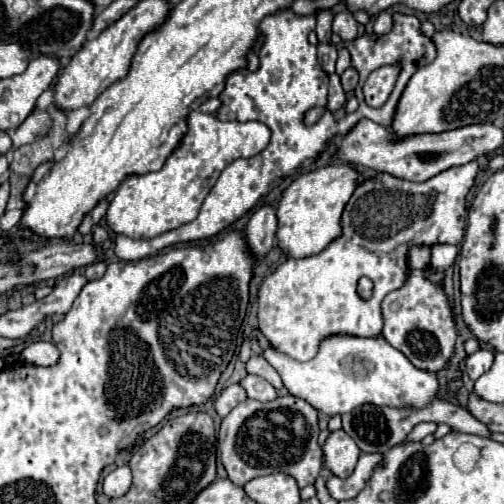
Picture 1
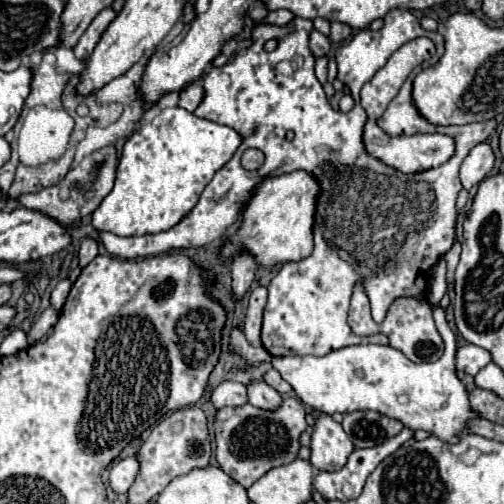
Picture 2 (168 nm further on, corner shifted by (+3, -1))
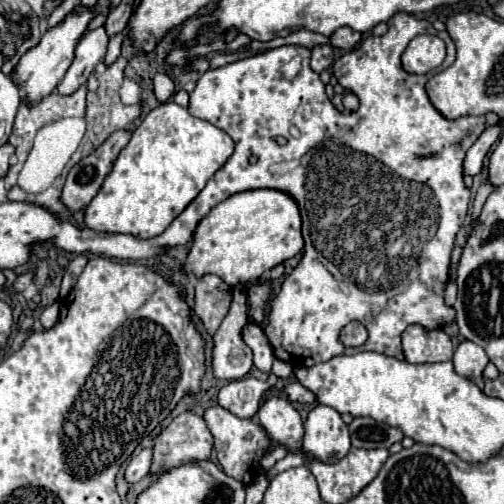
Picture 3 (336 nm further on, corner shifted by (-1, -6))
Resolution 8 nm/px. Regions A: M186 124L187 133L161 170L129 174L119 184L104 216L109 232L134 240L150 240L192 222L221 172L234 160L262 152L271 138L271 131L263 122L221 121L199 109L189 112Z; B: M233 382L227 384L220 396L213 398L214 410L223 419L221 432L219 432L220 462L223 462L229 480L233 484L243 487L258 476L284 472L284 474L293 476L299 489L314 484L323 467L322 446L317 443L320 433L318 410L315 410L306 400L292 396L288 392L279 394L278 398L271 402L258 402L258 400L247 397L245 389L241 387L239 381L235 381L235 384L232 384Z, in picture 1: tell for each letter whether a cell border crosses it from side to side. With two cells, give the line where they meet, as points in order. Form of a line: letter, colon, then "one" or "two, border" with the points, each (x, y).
A: one
B: two, border (248, 397), (237, 403), (222, 418)

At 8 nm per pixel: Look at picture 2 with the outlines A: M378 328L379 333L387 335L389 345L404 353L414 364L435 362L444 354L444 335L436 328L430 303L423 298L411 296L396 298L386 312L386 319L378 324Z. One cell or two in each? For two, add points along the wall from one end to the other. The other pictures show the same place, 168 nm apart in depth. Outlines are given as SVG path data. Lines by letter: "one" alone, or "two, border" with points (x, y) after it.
A: one

